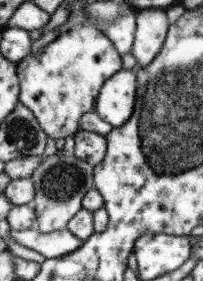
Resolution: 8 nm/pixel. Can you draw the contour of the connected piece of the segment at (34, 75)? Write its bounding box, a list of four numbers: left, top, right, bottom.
[17,23,121,140]

